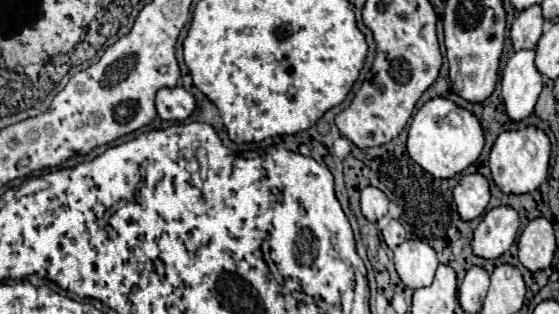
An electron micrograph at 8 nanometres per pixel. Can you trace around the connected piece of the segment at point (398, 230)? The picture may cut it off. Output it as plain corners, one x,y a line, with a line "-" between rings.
384,218
380,222
380,232
382,232
382,238
384,238
384,242
388,244
390,250
394,250
400,242
406,240
404,226
398,220
394,220
394,218

